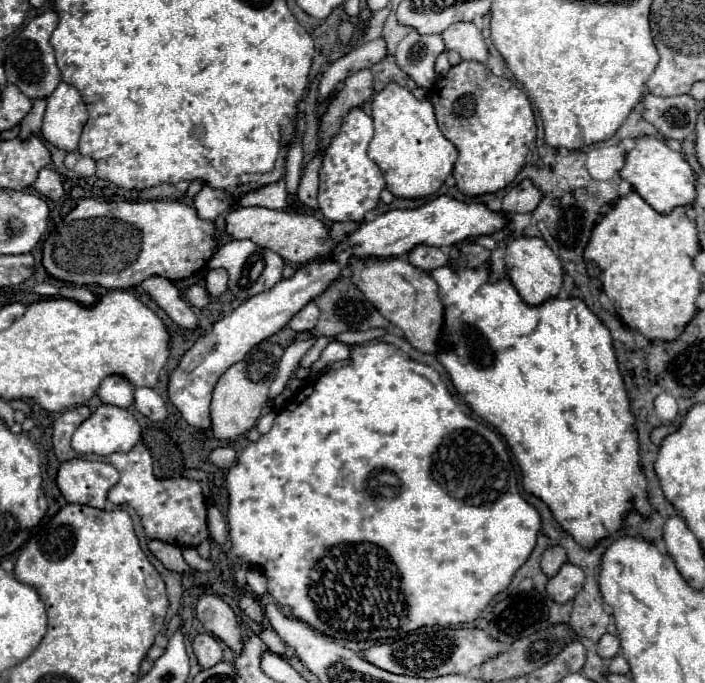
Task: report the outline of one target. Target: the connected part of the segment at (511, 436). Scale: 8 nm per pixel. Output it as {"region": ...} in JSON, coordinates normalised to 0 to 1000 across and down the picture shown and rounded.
{"region":[[[661,357],[652,360],[652,387],[650,395],[641,398],[638,389],[633,392],[618,392],[610,398],[610,404],[618,410],[621,422],[624,422],[624,436],[630,445],[630,483],[627,483],[627,501],[641,504],[641,512],[624,515],[618,518],[621,527],[630,533],[630,539],[635,542],[647,571],[658,580],[658,586],[667,592],[667,597],[687,612],[692,621],[698,621],[721,647],[738,688],[740,688],[740,712],[743,720],[766,729],[783,750],[786,761],[797,770],[797,776],[803,776],[826,802],[843,802],[851,791],[868,785],[871,779],[877,779],[885,770],[888,753],[891,750],[902,750],[911,755],[922,755],[925,753],[925,741],[919,732],[919,714],[916,714],[916,697],[911,691],[908,682],[908,662],[905,662],[905,635],[902,635],[902,612],[894,603],[894,586],[891,586],[891,574],[885,568],[885,556],[882,548],[877,542],[877,530],[874,530],[874,518],[868,510],[868,495],[862,480],[848,469],[848,463],[831,451],[831,445],[823,436],[783,436],[766,448],[749,448],[743,445],[743,439],[738,436],[738,430],[732,428],[732,422],[723,416],[723,410],[709,410],[709,413],[692,413],[692,375],[695,366],[675,360],[675,357]]]}

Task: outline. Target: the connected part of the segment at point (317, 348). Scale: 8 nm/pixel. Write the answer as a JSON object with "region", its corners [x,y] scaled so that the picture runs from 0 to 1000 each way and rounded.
{"region":[[[454,492],[454,495],[445,501],[445,507],[431,518],[428,536],[431,536],[431,539],[440,539],[440,536],[454,524],[454,515],[457,515],[457,510],[460,510],[465,501],[468,501],[468,498],[465,498],[462,492]]]}

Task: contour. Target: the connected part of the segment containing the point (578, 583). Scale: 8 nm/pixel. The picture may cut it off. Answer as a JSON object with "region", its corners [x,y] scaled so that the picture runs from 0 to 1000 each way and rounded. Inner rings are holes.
{"region":[[[803,823],[803,826],[791,835],[791,840],[777,849],[774,867],[777,867],[777,873],[780,873],[786,881],[800,884],[800,881],[811,878],[811,876],[823,867],[826,855],[828,855],[828,837],[826,837],[826,832],[820,832],[820,829],[814,829],[814,826]]]}

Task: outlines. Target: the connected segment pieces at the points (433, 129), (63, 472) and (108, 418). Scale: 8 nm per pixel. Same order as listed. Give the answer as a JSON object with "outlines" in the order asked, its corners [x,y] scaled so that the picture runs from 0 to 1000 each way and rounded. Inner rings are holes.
{"outlines":[[[[550,123],[528,143],[528,173],[533,196],[525,208],[522,228],[530,234],[548,264],[548,275],[562,290],[604,290],[624,278],[650,234],[650,220],[624,193],[610,146],[590,146],[582,132]]],[[[102,671],[88,676],[79,709],[94,735],[148,744],[150,720],[167,706],[167,688],[150,676]]],[[[142,592],[105,633],[102,656],[116,665],[142,665],[153,668],[159,662],[182,662],[199,644],[199,624],[193,612],[179,600],[156,592]]]]}

